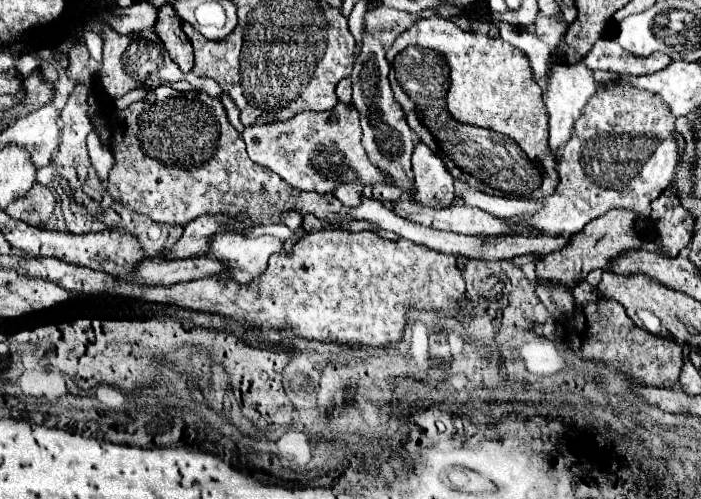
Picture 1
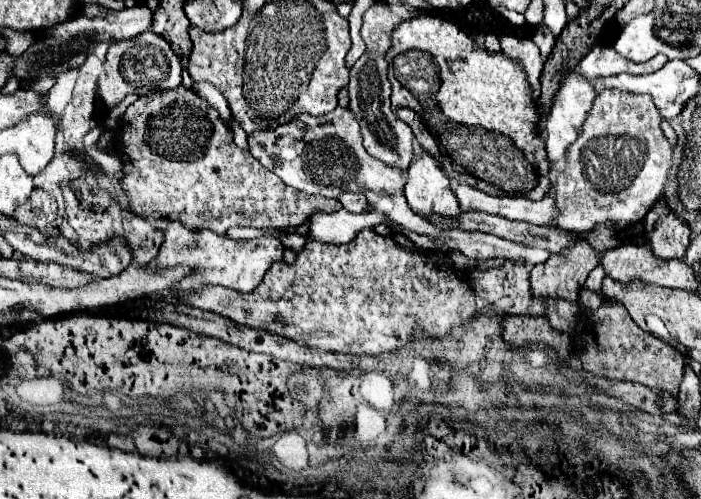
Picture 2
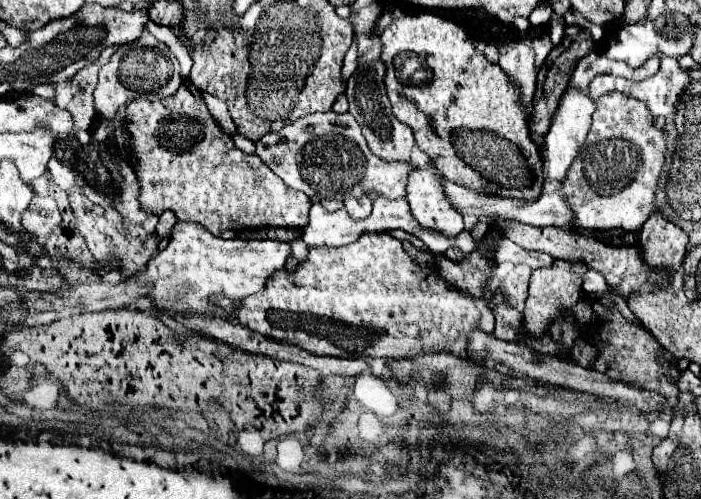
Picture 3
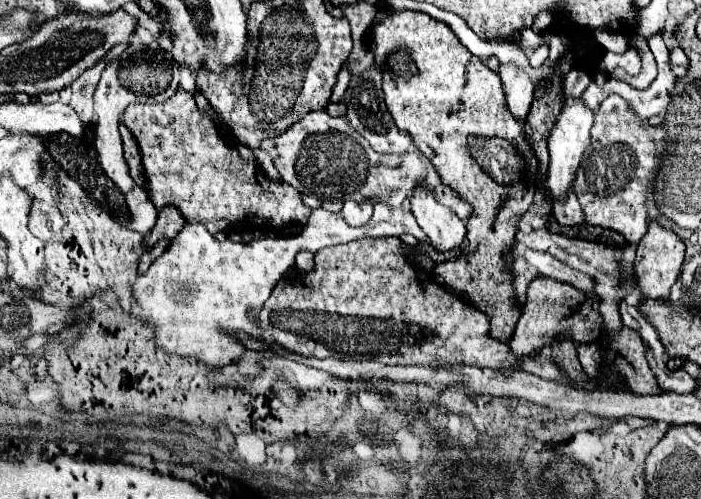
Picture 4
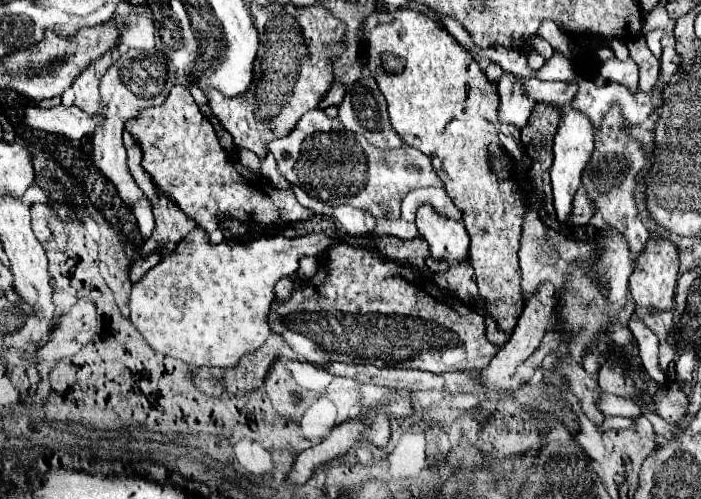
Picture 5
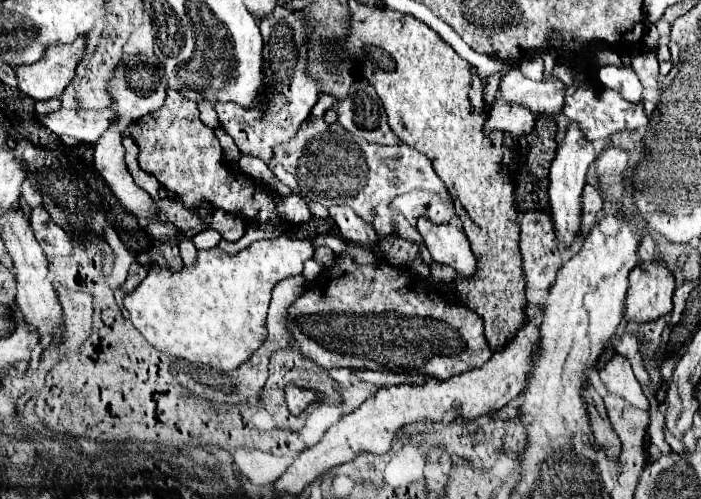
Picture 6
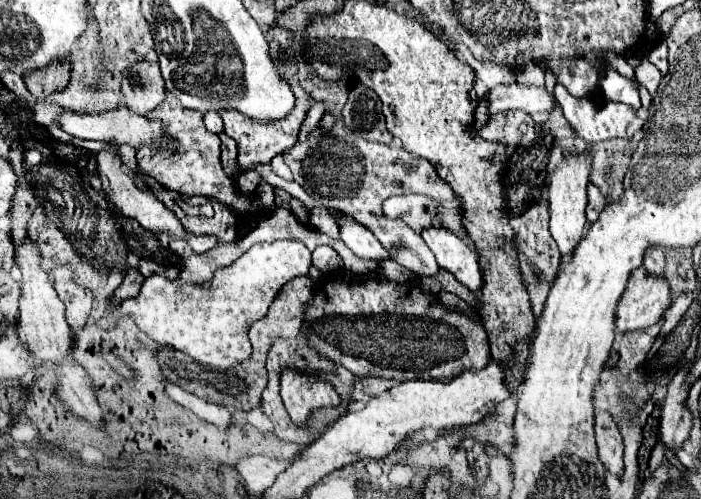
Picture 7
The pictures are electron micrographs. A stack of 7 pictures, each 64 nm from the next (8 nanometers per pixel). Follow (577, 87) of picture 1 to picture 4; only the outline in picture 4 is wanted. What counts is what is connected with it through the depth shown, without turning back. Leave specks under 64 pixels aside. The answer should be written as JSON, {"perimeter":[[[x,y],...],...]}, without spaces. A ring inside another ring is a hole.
{"perimeter":[[[576,98],[576,100],[564,102],[560,118],[556,120],[556,124],[552,128],[552,134],[548,138],[548,152],[550,152],[548,188],[560,204],[564,204],[564,200],[568,198],[568,192],[572,190],[572,180],[576,178],[576,168],[580,168],[582,156],[590,148],[592,124],[594,124],[594,112],[590,108],[586,108],[580,98]]]}

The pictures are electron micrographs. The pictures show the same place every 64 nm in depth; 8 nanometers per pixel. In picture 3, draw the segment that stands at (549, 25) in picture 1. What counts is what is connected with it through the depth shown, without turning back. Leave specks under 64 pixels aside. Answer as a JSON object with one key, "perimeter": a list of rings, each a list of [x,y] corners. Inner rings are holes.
{"perimeter":[[[548,34],[538,36],[538,38],[534,40],[534,44],[532,44],[532,50],[534,50],[534,56],[536,56],[536,68],[540,68],[540,64],[544,64],[548,52],[552,50],[552,44],[550,44]]]}

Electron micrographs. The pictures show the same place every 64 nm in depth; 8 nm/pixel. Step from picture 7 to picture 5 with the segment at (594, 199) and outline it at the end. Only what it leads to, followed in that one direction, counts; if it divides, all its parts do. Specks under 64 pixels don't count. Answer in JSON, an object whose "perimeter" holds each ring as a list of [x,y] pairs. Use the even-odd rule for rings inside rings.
{"perimeter":[[[580,188],[580,192],[576,192],[574,196],[574,204],[572,204],[572,214],[570,214],[570,222],[576,226],[584,226],[590,222],[590,218],[594,216],[596,208],[592,208],[592,200],[588,200],[588,192],[584,192],[584,188]]]}

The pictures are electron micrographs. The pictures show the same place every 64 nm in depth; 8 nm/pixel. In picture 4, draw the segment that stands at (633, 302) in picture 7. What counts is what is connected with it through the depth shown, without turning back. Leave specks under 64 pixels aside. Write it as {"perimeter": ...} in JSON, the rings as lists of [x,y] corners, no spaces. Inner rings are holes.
{"perimeter":[[[656,222],[648,226],[646,236],[640,240],[634,260],[634,280],[636,288],[642,292],[642,298],[670,298],[670,288],[676,282],[684,262],[684,244],[668,230],[660,228]]]}

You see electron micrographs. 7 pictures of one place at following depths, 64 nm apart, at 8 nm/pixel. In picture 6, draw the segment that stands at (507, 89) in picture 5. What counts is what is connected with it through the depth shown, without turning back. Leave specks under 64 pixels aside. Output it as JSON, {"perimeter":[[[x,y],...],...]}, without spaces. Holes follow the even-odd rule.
{"perimeter":[[[496,98],[494,108],[484,124],[484,132],[490,134],[494,130],[500,130],[500,132],[508,132],[514,140],[518,140],[520,136],[532,134],[534,126],[536,120],[528,108],[518,104],[506,104],[504,100]]]}

